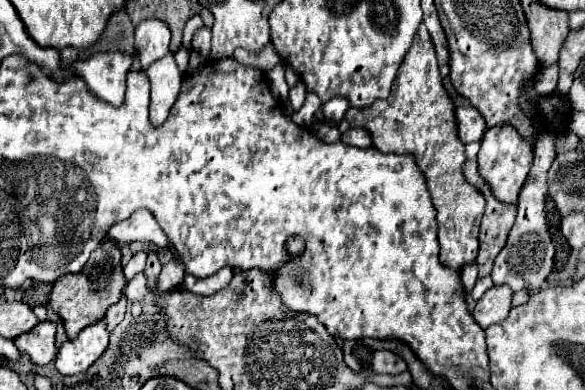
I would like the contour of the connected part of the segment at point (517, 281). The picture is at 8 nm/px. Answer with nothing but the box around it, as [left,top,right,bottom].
[491,133,555,291]

